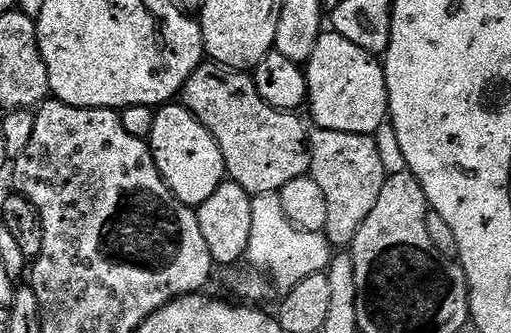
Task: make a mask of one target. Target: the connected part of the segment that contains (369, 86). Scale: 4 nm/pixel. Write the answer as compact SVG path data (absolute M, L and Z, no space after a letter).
M323 32L319 36L319 40L315 44L315 52L311 52L308 62L304 63L305 79L307 80L307 111L313 117L312 125L319 129L330 129L334 132L355 133L365 135L376 135L377 129L386 125L389 118L389 93L387 92L387 84L385 83L385 67L374 55L367 53L363 48L359 48L359 44L351 44L351 40L347 40L343 36L339 36L335 32Z

